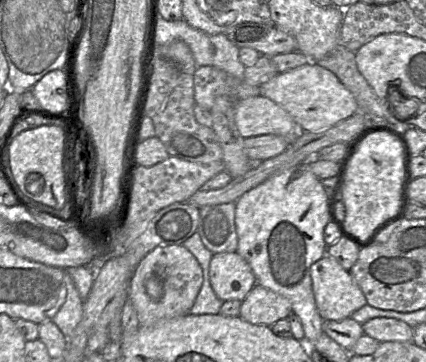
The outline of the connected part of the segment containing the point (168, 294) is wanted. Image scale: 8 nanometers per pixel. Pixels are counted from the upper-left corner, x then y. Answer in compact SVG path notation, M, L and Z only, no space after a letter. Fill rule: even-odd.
M183 245L158 246L150 251L136 267L129 283L129 300L135 308L141 326L149 326L161 319L170 319L189 314L203 282L202 268L195 256ZM157 275L163 281L163 295L159 300L153 300L146 292L146 280Z

